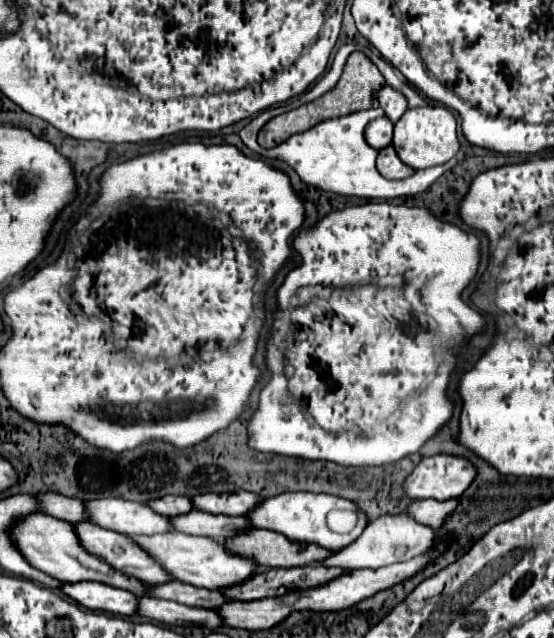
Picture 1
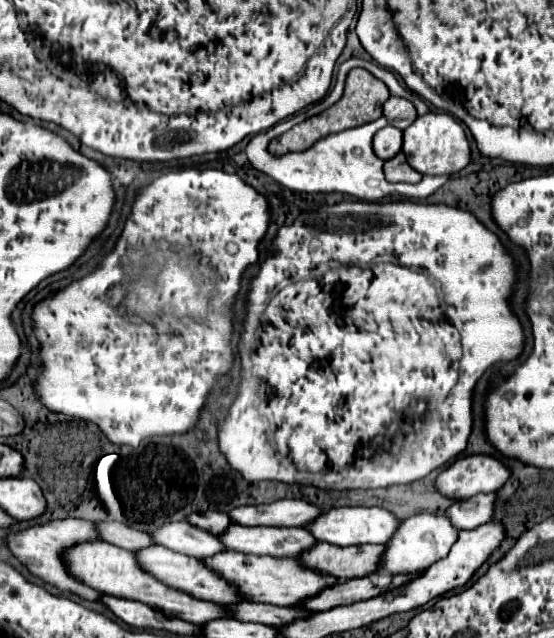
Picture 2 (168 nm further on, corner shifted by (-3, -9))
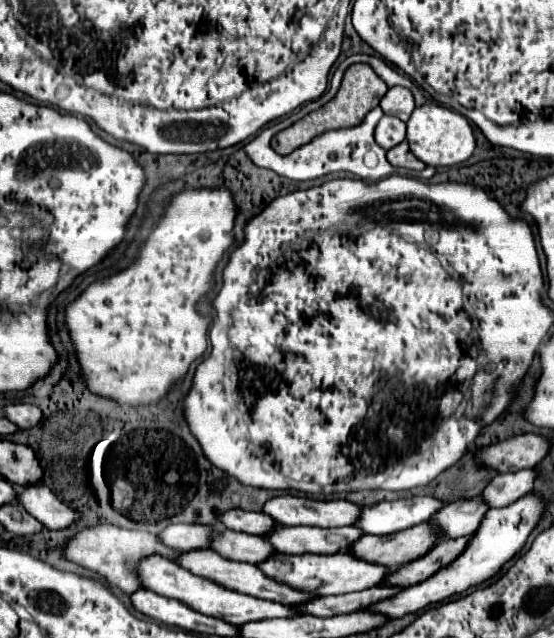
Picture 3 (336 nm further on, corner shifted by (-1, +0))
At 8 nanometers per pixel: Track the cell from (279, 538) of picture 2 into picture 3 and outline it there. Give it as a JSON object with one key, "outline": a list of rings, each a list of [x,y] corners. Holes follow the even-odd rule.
{"outline":[[[281,527],[281,533],[265,537],[273,543],[279,553],[289,555],[335,555],[349,551],[355,541],[365,533],[357,527],[339,527],[339,529],[317,529],[317,527]]]}

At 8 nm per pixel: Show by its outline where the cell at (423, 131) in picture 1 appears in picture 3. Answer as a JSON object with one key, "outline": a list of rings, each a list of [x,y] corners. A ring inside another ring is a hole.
{"outline":[[[425,103],[421,107],[415,107],[415,113],[407,121],[407,141],[415,157],[431,167],[449,167],[463,163],[475,151],[475,135],[469,121],[461,113],[439,103]]]}

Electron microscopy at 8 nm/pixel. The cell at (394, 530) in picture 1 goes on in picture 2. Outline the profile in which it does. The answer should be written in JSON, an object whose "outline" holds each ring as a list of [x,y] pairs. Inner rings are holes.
{"outline":[[[415,514],[411,518],[405,518],[401,520],[393,536],[385,542],[385,550],[377,562],[377,570],[383,570],[387,574],[413,574],[425,570],[427,566],[449,554],[455,538],[457,538],[457,530],[451,526],[451,522],[445,516]]]}

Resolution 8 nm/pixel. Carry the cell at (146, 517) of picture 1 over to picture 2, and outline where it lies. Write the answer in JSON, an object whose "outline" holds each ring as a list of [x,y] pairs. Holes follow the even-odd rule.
{"outline":[[[167,522],[149,532],[149,536],[157,546],[165,546],[169,550],[193,558],[205,558],[225,550],[223,544],[211,532],[203,532],[201,528],[191,526],[189,522]]]}

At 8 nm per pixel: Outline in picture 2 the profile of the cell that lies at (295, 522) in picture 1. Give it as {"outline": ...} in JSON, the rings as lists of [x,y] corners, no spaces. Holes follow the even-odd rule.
{"outline":[[[341,506],[319,514],[315,520],[307,522],[303,528],[317,540],[333,546],[359,546],[359,544],[383,544],[391,536],[391,530],[399,526],[399,520],[383,508],[361,508],[361,506]]]}

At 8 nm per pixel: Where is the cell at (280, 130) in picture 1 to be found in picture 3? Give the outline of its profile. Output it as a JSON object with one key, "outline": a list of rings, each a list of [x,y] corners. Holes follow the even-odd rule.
{"outline":[[[355,63],[351,65],[345,75],[343,75],[343,81],[341,81],[341,87],[337,91],[337,95],[327,103],[323,105],[321,109],[305,115],[303,119],[299,119],[297,123],[293,123],[291,127],[279,131],[273,141],[271,141],[271,147],[279,153],[279,155],[289,155],[293,153],[295,149],[299,149],[301,145],[309,143],[311,139],[315,139],[317,135],[325,133],[325,131],[331,131],[331,129],[341,129],[341,127],[355,127],[359,125],[365,115],[379,105],[381,97],[387,93],[387,85],[381,81],[381,77],[377,77],[377,73],[373,73],[373,69],[365,63]]]}

